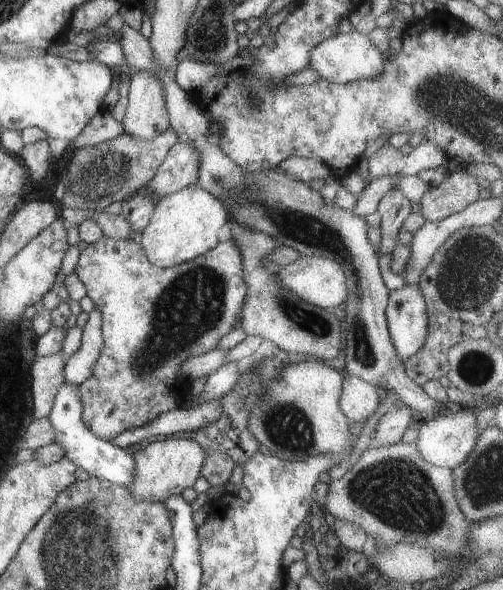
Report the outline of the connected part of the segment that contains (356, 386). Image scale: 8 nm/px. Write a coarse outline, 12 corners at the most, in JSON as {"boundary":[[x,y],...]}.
{"boundary":[[344,377],[339,407],[363,422],[379,406],[376,387]]}

